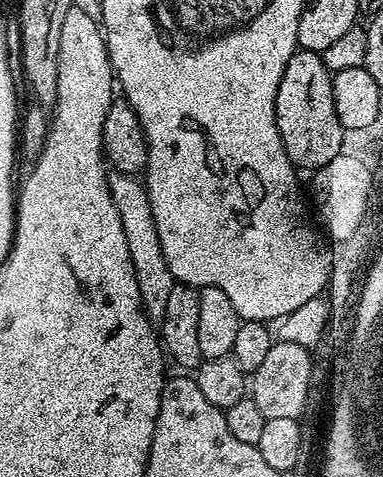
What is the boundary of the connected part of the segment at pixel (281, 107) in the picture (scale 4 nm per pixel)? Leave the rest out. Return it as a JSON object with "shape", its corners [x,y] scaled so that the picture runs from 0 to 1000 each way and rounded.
{"shape":[[[778,103],[752,124],[731,182],[721,191],[721,266],[752,317],[752,333],[781,356],[841,358],[851,344],[896,319],[898,273],[888,249],[877,249],[877,216],[867,208],[872,164],[856,140],[846,140],[838,111]]]}

